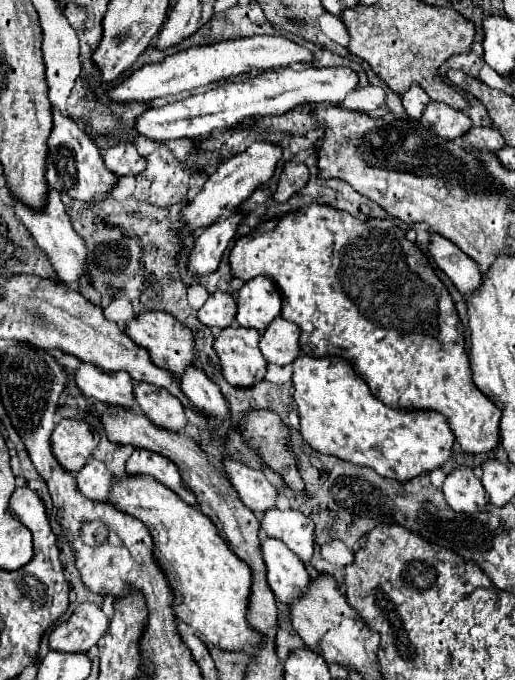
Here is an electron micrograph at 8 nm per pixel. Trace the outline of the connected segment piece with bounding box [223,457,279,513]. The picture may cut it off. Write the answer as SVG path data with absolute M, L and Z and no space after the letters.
M223 459L225 463L225 471L229 473L231 485L235 487L235 491L239 493L241 501L253 509L253 513L265 513L269 509L275 507L277 501L277 489L265 479L263 471L255 471L249 469L247 465L243 465L237 459Z

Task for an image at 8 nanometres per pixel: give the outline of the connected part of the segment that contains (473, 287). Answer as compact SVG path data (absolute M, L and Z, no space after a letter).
M431 235L429 251L437 267L453 281L453 285L463 297L475 293L481 287L483 273L479 271L479 265L469 255L465 255L455 243L443 239L441 235Z

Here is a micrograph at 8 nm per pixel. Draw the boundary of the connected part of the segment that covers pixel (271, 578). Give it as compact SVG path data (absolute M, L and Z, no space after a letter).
M269 537L263 539L261 551L267 565L267 581L275 593L275 599L285 605L293 605L297 597L307 593L311 583L305 563L297 559L287 545L281 545L281 541L273 541Z

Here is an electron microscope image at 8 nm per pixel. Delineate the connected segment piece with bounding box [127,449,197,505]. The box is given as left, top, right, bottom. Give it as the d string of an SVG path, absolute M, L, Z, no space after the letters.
M135 449L133 455L127 459L127 473L135 475L151 475L171 491L175 491L185 503L197 505L197 497L193 491L189 491L177 471L177 465L169 461L167 457L147 451L147 449Z

